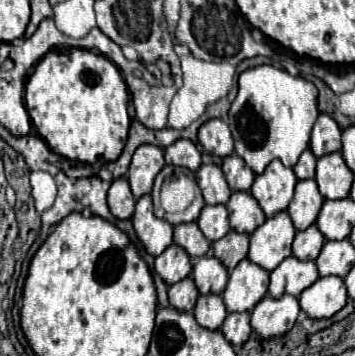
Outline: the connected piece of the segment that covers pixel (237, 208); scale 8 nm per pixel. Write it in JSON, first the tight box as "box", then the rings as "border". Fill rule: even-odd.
{"box":[226,194,266,234],"border":[[[232,194],[226,208],[230,214],[230,226],[236,232],[252,234],[258,226],[262,226],[262,222],[266,222],[262,208],[254,202],[252,194]]]}

